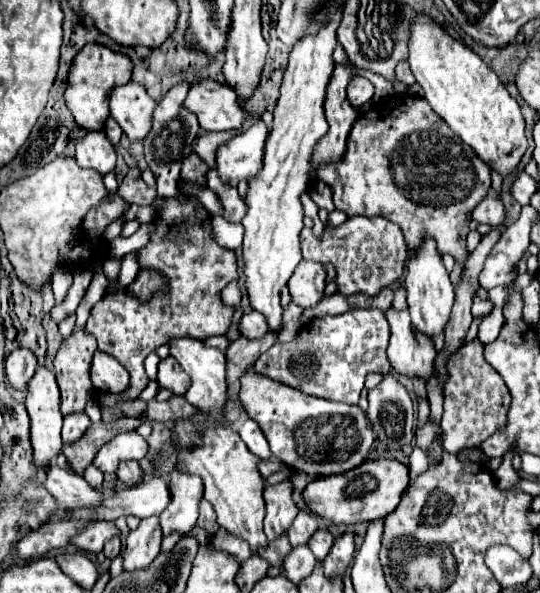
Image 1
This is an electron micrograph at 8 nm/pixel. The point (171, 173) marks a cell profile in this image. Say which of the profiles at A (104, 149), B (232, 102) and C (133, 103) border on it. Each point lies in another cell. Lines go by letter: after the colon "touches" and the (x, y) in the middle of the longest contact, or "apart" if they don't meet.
A: apart
B: touches (189, 108)
C: touches (151, 122)

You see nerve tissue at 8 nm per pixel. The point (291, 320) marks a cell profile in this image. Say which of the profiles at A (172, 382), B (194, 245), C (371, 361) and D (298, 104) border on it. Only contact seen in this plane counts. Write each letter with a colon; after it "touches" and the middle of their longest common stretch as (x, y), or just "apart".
A: apart
B: apart
C: touches (292, 339)
D: touches (282, 317)

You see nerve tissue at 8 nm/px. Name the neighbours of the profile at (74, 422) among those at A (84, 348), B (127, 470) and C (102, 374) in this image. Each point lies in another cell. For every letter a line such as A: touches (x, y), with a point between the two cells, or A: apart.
A: touches (73, 412)
B: apart
C: apart

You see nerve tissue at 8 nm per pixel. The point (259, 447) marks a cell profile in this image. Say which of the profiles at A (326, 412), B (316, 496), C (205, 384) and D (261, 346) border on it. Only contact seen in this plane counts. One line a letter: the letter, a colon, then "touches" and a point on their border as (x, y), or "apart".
A: touches (263, 433)
B: apart
C: apart
D: apart

